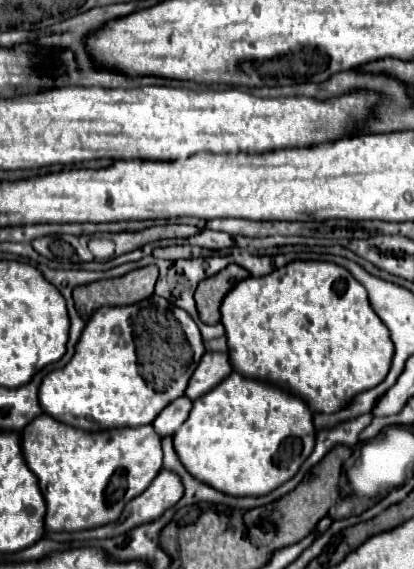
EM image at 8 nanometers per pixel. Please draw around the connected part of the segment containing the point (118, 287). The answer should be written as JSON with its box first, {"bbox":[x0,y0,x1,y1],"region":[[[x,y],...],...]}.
{"bbox":[74,266,158,320],"region":[[[144,266],[120,278],[98,280],[92,284],[76,286],[74,288],[76,310],[84,320],[88,320],[92,312],[102,306],[118,306],[118,304],[126,306],[126,304],[140,302],[154,294],[156,280],[158,280],[158,268]]]}

